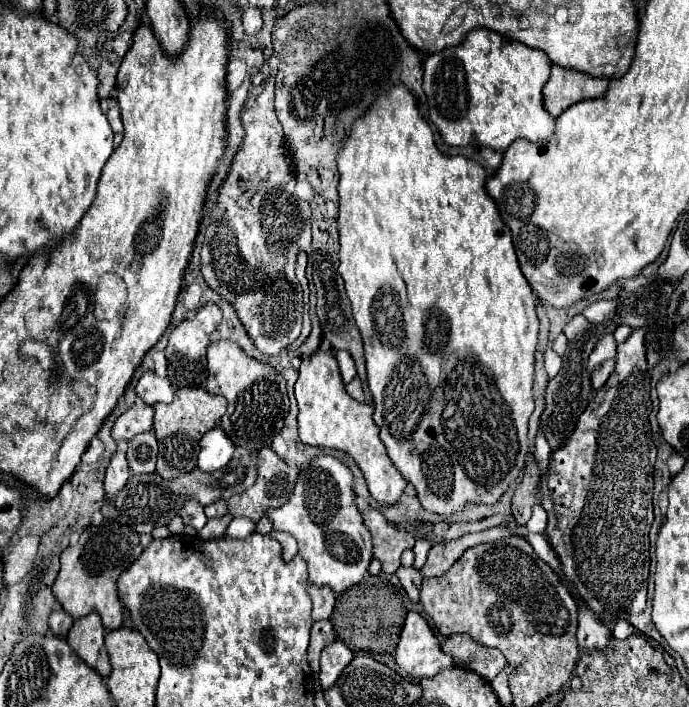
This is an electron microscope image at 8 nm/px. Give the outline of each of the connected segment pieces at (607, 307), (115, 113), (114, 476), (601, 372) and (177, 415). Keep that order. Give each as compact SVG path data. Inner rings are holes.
M599 300L583 308L581 316L585 316L589 322L595 322L595 324L609 324L615 318L615 312L617 312L617 302Z
M105 98L101 100L101 110L107 114L113 132L123 132L123 124L121 124L121 112L119 112L119 104L115 98Z
M113 454L105 472L105 498L113 498L129 480L129 464L125 454Z
M605 360L601 366L597 366L597 368L591 372L591 384L593 384L595 390L599 390L599 388L607 382L609 374L613 372L613 368L615 368L615 360Z
M179 388L171 404L155 406L155 436L159 442L157 474L165 480L183 476L197 466L197 442L207 430L213 430L227 410L221 396L213 396L203 388Z

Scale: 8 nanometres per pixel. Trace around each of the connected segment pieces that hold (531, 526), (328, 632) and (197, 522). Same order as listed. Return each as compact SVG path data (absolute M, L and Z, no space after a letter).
M535 504L535 506L533 506L533 514L531 514L529 522L525 524L525 528L527 528L529 532L539 532L539 534L543 534L543 532L545 532L545 524L547 524L547 514L545 514L545 510L543 510L541 504Z
M317 620L311 628L311 642L309 642L309 666L317 674L319 672L319 658L325 646L335 640L335 632L329 620Z
M195 498L185 500L185 504L183 504L183 508L181 508L181 516L183 516L185 524L193 526L195 530L201 530L201 528L205 526L205 522L207 522L207 516L205 516L205 512L203 512L203 504L197 502Z

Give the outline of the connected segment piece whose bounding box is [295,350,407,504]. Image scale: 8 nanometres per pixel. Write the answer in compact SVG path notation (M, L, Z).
M317 350L303 358L299 378L295 382L295 398L299 402L299 438L303 444L345 450L361 468L371 496L381 504L393 504L403 494L407 480L387 456L385 444L379 438L379 428L373 422L373 406L359 404L345 392L337 360L331 352Z

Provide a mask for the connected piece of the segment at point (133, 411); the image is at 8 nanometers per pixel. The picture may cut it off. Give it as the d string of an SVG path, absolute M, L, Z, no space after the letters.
M137 400L135 406L131 406L125 414L121 414L121 418L115 422L111 436L115 442L127 442L133 436L149 430L153 430L153 408Z

